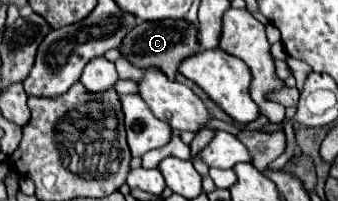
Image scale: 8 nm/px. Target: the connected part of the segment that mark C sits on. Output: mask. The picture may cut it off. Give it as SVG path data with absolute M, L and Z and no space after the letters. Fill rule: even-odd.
M187 19L179 21L143 21L121 43L121 53L127 55L127 59L139 67L159 67L169 79L175 79L179 71L179 63L191 55L199 53L199 27L195 23L189 23Z

